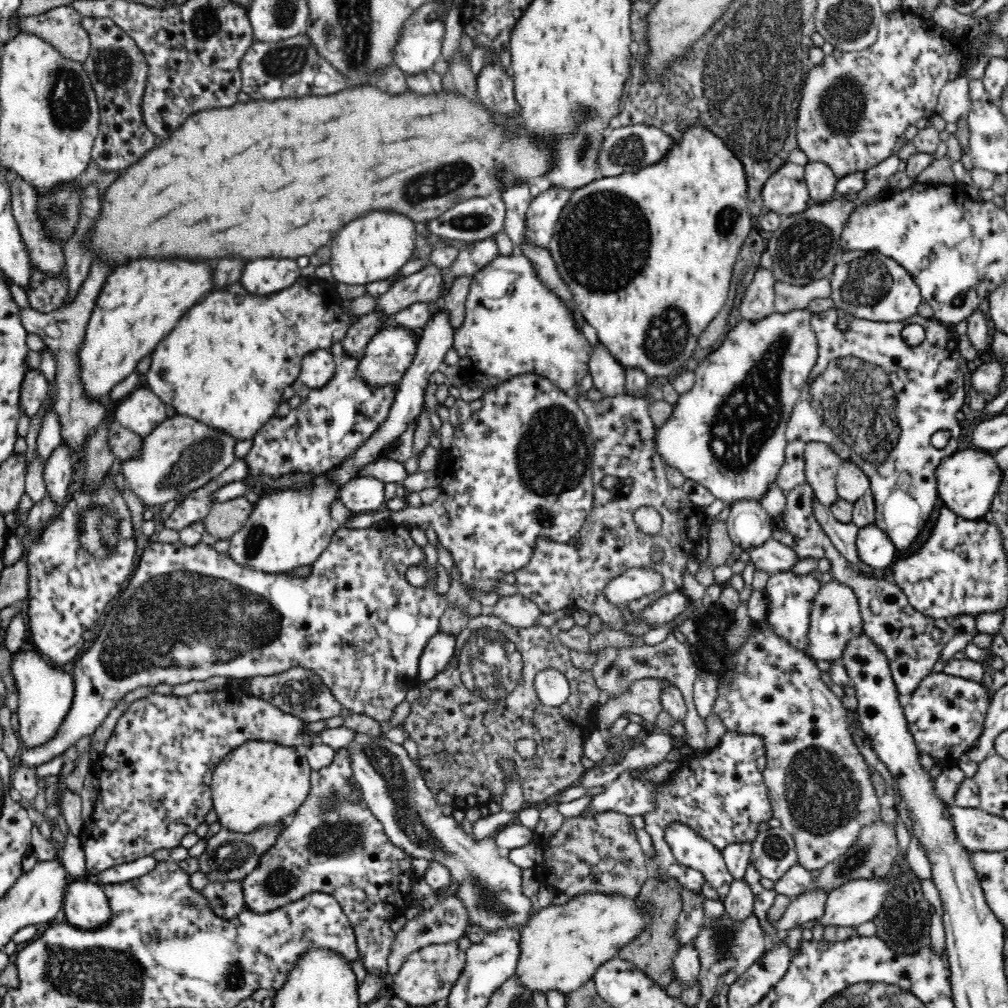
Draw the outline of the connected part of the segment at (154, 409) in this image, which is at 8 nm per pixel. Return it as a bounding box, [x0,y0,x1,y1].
[114,389,167,438]

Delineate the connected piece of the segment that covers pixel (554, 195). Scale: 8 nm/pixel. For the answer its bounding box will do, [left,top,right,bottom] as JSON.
[526,185,572,246]

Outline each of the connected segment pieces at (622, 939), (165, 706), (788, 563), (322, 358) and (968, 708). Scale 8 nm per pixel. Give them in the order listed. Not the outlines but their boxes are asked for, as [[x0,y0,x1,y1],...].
[[516,892,655,994],[78,686,319,878],[747,539,798,575],[299,347,335,389],[903,671,991,764]]

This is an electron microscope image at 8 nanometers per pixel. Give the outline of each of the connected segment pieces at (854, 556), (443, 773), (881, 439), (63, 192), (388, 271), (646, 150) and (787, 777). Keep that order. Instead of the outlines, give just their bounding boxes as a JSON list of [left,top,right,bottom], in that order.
[[814,498,884,580],[405,614,609,814],[774,307,971,553],[35,180,86,246],[329,209,417,285],[597,125,674,177],[694,603,880,870]]

